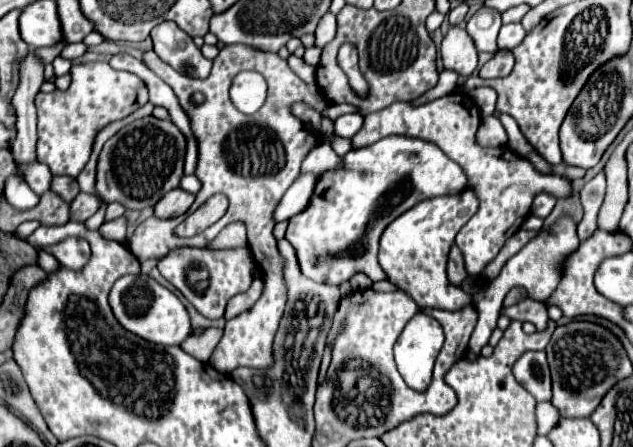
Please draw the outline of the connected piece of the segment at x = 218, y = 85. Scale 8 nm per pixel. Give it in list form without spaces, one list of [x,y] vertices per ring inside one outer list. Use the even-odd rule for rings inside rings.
[[[225,45],[215,57],[211,75],[207,79],[191,79],[177,73],[173,67],[163,63],[155,55],[155,51],[145,53],[145,65],[175,91],[181,107],[191,117],[191,129],[199,141],[199,163],[197,163],[195,175],[201,179],[203,187],[197,193],[195,203],[185,215],[173,217],[173,219],[159,219],[153,215],[145,219],[129,239],[131,253],[139,259],[139,263],[145,263],[149,259],[159,259],[177,247],[187,247],[187,245],[205,247],[217,237],[217,233],[225,225],[233,221],[243,221],[247,225],[249,249],[253,253],[257,267],[261,269],[263,293],[249,311],[227,321],[225,333],[219,345],[215,347],[209,363],[217,367],[217,371],[225,371],[225,373],[231,373],[233,369],[243,365],[255,367],[255,369],[271,367],[275,361],[273,339],[279,329],[287,301],[283,257],[279,255],[277,239],[273,235],[273,227],[275,227],[273,213],[281,197],[285,195],[285,191],[301,175],[303,159],[309,155],[315,141],[318,139],[321,141],[319,135],[307,129],[298,118],[292,115],[290,106],[297,102],[304,102],[321,112],[326,108],[326,100],[321,96],[321,90],[316,85],[308,85],[301,81],[291,71],[287,61],[281,59],[279,55],[253,51],[251,47],[241,47],[241,45]],[[245,69],[253,69],[261,73],[269,85],[265,105],[253,115],[239,113],[229,99],[229,85],[233,77]],[[197,91],[205,95],[205,101],[199,105],[191,101],[191,95]],[[291,125],[297,125],[297,127],[291,129]],[[215,193],[223,193],[229,199],[229,211],[223,215],[223,219],[219,219],[209,229],[205,229],[205,233],[197,233],[193,237],[175,235],[177,225]]]

